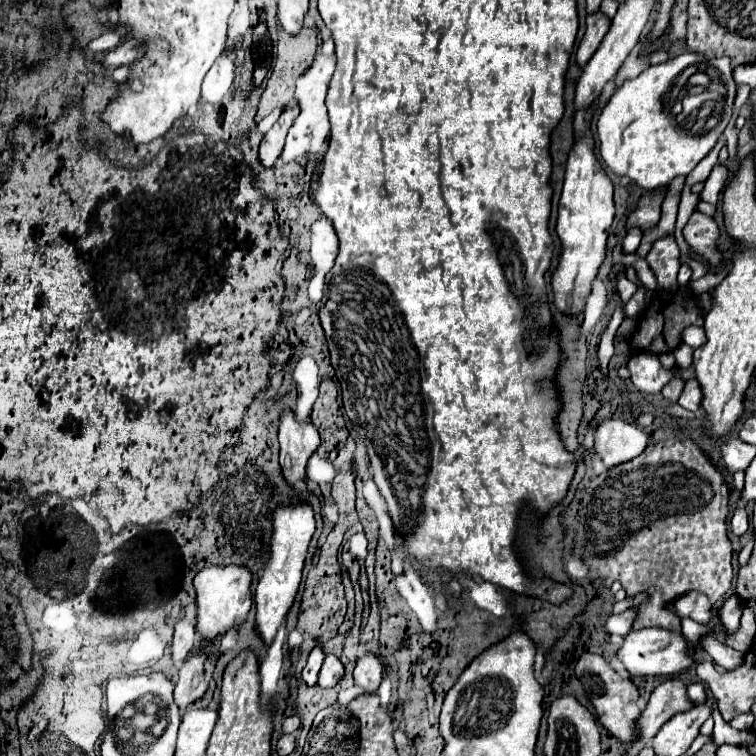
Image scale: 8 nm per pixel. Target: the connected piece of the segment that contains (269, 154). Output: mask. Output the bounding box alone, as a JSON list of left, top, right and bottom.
[258,106,300,168]

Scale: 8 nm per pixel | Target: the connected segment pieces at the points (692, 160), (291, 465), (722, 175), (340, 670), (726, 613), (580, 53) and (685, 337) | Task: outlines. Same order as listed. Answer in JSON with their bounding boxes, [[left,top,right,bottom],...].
[[596,52,736,190],[280,410,320,488],[700,164,730,204],[318,654,344,688],[718,594,742,634],[576,12,610,68],[682,326,706,348]]

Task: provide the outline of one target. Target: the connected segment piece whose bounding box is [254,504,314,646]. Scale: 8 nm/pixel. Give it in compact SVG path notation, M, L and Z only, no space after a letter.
M306 504L298 506L278 506L274 512L274 534L270 542L270 558L266 564L266 570L256 586L256 634L262 638L266 646L270 646L276 638L278 628L284 624L286 614L292 608L294 596L300 586L302 578L302 566L306 558L306 550L310 544L310 538L314 534L314 514L312 508Z

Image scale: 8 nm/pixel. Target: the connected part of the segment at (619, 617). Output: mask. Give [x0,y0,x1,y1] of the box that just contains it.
[604,610,634,636]

